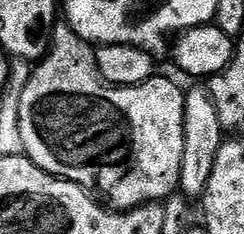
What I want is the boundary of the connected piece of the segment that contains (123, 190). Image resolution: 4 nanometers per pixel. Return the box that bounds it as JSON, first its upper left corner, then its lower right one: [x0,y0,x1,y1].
[22,23,186,212]

